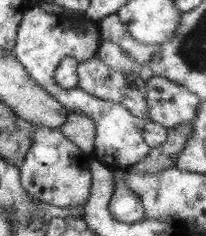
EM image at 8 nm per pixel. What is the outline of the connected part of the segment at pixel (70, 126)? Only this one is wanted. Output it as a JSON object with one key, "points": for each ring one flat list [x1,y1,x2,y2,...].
{"points":[[68,113,67,120,60,126,60,131,84,153,92,154,95,150,96,122,84,114]]}

